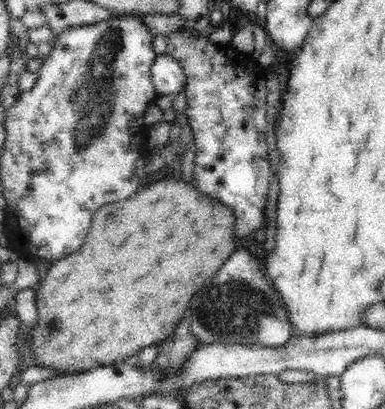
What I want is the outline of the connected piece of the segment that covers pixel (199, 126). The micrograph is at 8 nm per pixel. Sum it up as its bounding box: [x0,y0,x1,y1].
[165,30,272,246]

